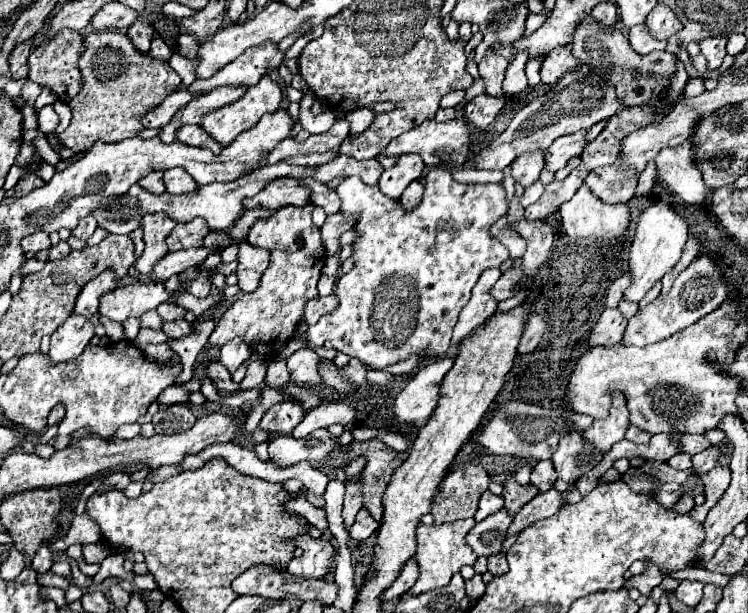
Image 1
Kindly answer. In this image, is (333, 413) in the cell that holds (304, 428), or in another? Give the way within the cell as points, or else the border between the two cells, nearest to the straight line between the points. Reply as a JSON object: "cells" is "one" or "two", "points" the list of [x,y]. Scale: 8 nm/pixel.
{"cells":"one","points":[[316,413]]}

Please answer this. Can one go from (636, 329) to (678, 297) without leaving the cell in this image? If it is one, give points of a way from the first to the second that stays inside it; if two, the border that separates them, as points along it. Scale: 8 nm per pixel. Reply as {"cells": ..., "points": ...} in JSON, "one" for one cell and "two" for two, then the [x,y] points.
{"cells":"one","points":[[655,310]]}

